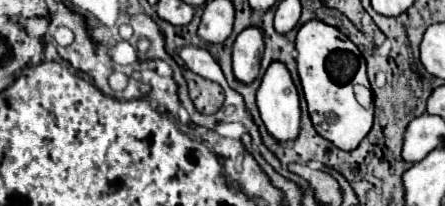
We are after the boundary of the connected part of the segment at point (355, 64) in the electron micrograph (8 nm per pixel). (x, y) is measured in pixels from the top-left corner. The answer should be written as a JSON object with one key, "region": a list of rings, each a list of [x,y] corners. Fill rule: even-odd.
{"region":[[[309,20],[299,28],[297,52],[297,70],[315,130],[337,148],[355,150],[373,126],[373,110],[363,108],[353,92],[357,84],[369,86],[365,58],[339,28],[333,28],[323,20]]]}

